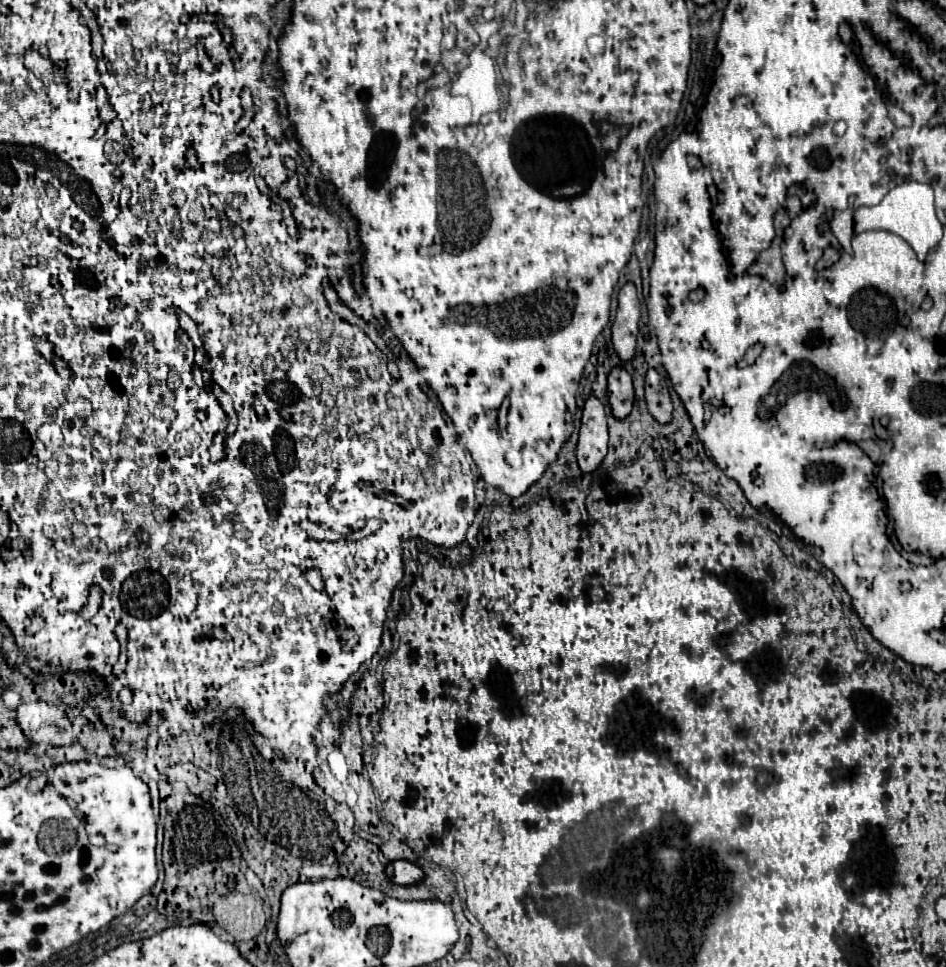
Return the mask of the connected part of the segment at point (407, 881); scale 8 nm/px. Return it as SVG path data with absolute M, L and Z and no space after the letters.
M393 861L393 863L387 865L385 873L387 873L387 877L391 881L395 881L399 885L405 885L405 887L415 885L415 883L423 881L423 877L425 877L425 873L417 865L409 863L409 861Z

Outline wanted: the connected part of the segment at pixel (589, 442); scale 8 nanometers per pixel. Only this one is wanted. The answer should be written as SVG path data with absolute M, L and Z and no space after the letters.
M589 397L583 407L579 443L577 443L577 463L583 473L595 471L607 455L607 419L603 403L597 397Z

